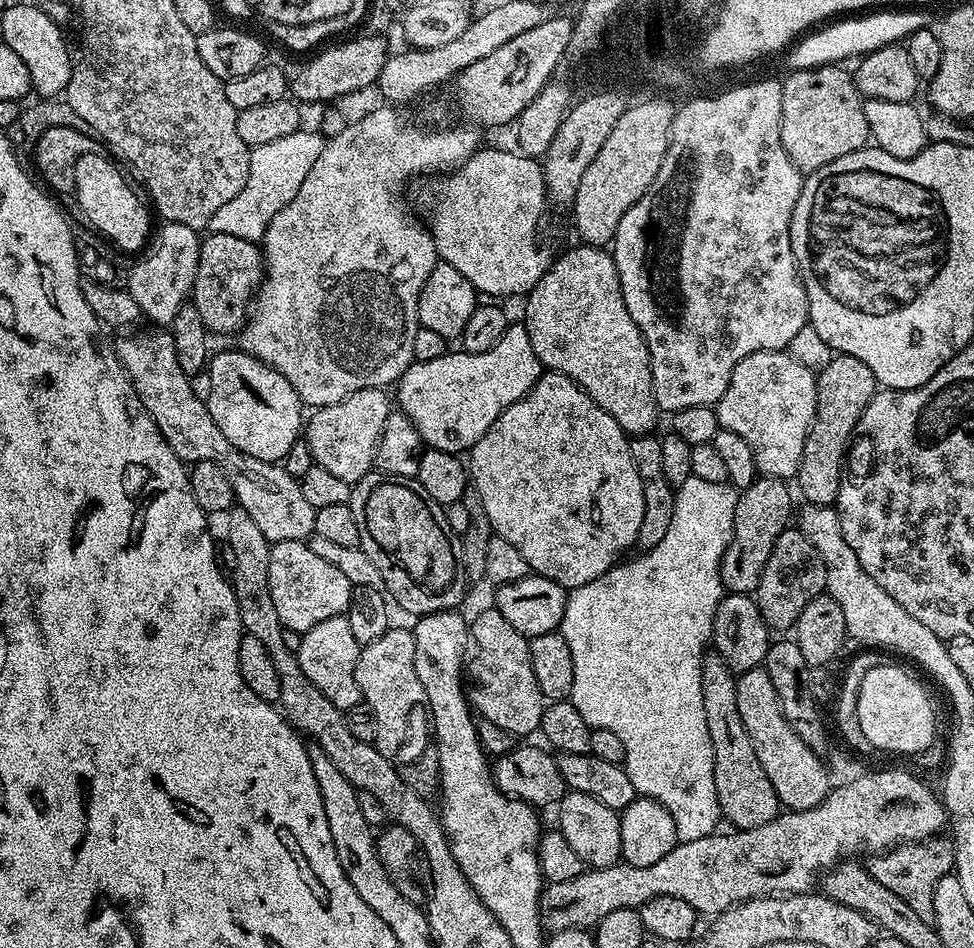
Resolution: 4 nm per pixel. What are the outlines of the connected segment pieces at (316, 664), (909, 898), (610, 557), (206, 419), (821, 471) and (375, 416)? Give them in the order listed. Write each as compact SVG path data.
M347 615L326 618L326 622L318 622L310 631L300 637L300 645L295 652L298 658L298 666L306 673L306 678L334 702L341 710L347 710L350 706L358 706L362 703L358 690L358 678L354 678L354 670L358 666L358 658L362 645L356 641L350 630L350 622Z
M948 838L921 840L918 844L899 844L897 848L889 848L867 861L868 873L882 886L898 894L922 922L934 925L934 886L942 882L942 878L954 869L954 845Z
M545 371L541 375L540 381L522 399L511 404L496 419L494 426L490 426L490 430L486 430L482 439L470 449L470 457L472 456L470 480L476 493L482 498L482 506L490 518L493 533L506 542L510 542L510 546L515 546L518 554L522 554L522 558L526 558L529 569L535 575L550 578L561 584L565 590L586 586L586 582L594 582L594 578L606 574L606 570L610 570L625 555L623 552L631 544L635 545L639 541L642 530L642 514L644 513L642 478L638 478L636 463L630 454L629 439L628 433L622 430L622 426L618 426L618 422L614 422L612 415L606 410L602 410L602 406L594 403L573 380L566 378L560 372Z
M152 331L156 332L140 332L137 336L122 337L117 344L114 344L114 351L117 358L120 359L124 373L128 375L128 381L134 386L146 414L150 414L150 418L154 418L154 422L158 426L162 438L170 446L170 450L174 450L174 454L178 454L178 458L188 466L198 462L217 464L222 470L222 474L226 474L226 478L230 478L235 503L242 510L246 510L246 514L250 514L250 519L258 525L258 530L262 530L262 534L266 534L266 538L272 544L294 542L295 540L307 541L308 537L314 533L314 514L317 509L310 506L310 502L306 502L299 479L286 474L283 463L271 464L262 458L250 458L250 454L242 454L238 450L238 446L234 446L234 442L230 442L226 438L226 434L222 434L222 430L218 430L218 422L214 422L207 403L201 397L200 400L196 397L196 392L192 389L191 384L193 381L178 364L171 331Z
M839 354L833 355L832 361L826 365L825 368L819 372L816 378L816 416L812 420L812 426L808 429L808 437L804 443L804 449L802 450L802 462L798 466L794 477L795 487L798 489L800 487L800 492L805 497L803 498L809 504L827 504L829 506L835 505L836 495L838 494L838 486L840 485L840 477L844 475L846 471L846 453L850 447L850 441L853 439L854 433L856 431L856 423L862 418L862 414L866 410L866 406L870 402L870 398L878 391L878 385L874 374L870 370L870 366L866 366L866 362L858 362L858 358L850 358L849 356L842 356Z
M384 388L358 390L342 398L342 402L315 409L302 428L302 440L308 445L313 464L322 466L322 470L330 470L330 474L351 485L373 471L378 438L390 411L390 396L386 393Z

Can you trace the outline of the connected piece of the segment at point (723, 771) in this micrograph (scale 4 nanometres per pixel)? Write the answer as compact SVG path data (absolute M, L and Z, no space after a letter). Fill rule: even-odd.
M719 654L705 655L702 662L702 711L706 714L706 730L710 730L714 750L714 790L718 794L721 817L727 823L729 820L732 823L729 825L736 830L766 826L766 822L780 815L782 805L774 786L770 786L770 778L766 778L766 770L762 770L762 762L758 762L758 753L742 723L742 714L738 714L736 676Z

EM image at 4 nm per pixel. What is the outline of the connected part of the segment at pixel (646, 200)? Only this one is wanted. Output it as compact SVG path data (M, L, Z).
M779 79L756 80L753 84L737 83L728 92L707 94L708 96L700 96L697 100L688 100L684 105L681 103L672 123L666 158L662 158L662 166L654 182L650 182L650 190L646 190L646 194L642 194L642 198L638 198L638 202L634 202L634 206L630 206L626 214L622 214L622 222L618 222L616 239L610 245L612 260L618 270L626 310L630 310L630 318L634 318L648 347L656 406L661 413L671 414L686 410L686 406L715 406L722 394L726 394L726 386L730 386L730 374L734 374L734 366L738 366L742 358L746 358L751 352L778 352L787 349L794 334L798 334L798 330L802 330L802 326L808 323L806 290L800 280L800 271L796 268L790 242L790 222L794 206L798 202L802 173L794 166L794 162L790 162L782 146L780 85Z

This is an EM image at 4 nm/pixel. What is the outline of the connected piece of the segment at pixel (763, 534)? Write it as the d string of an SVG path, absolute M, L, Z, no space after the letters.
M757 475L756 481L737 495L732 540L720 563L720 580L729 593L755 593L758 582L762 578L762 570L766 570L770 550L774 542L778 542L778 534L782 534L785 528L789 527L791 520L788 519L791 516L793 519L794 516L793 489L788 487L785 481L773 476Z

